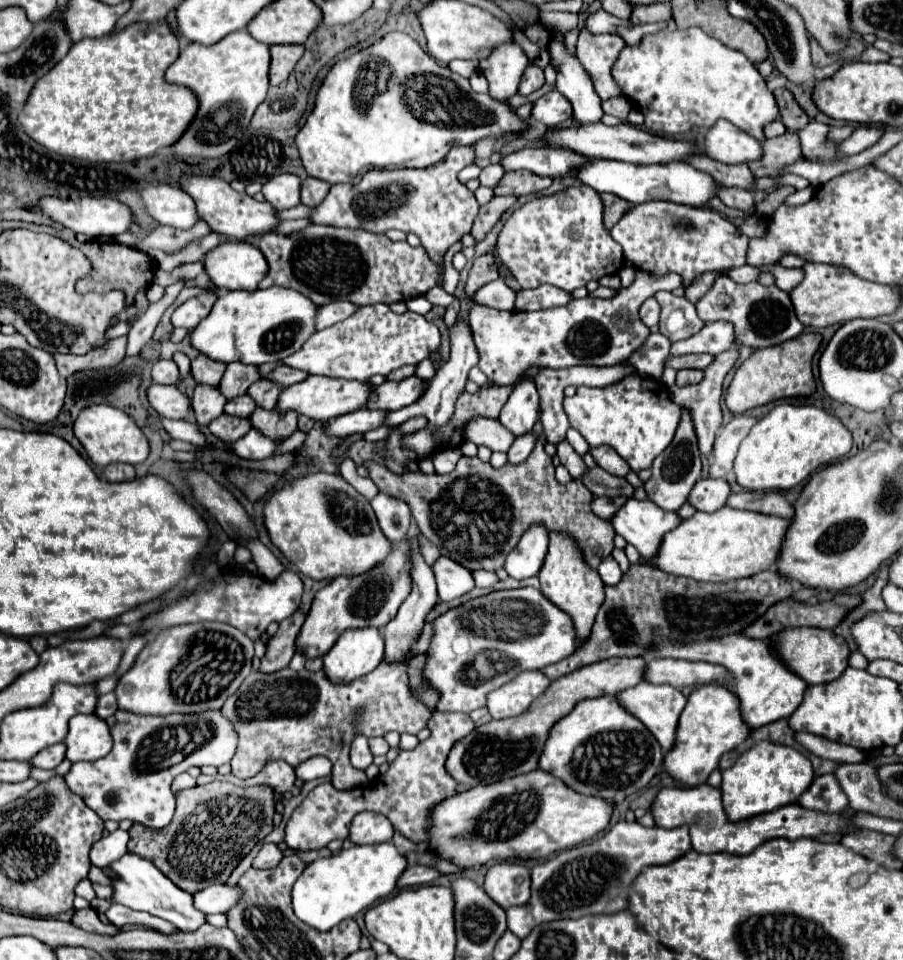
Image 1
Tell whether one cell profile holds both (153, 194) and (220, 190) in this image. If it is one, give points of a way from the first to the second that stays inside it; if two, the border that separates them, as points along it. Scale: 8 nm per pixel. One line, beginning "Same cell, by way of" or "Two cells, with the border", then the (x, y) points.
Two cells, with the border (171, 182), (178, 186), (179, 190), (192, 197), (199, 220)

